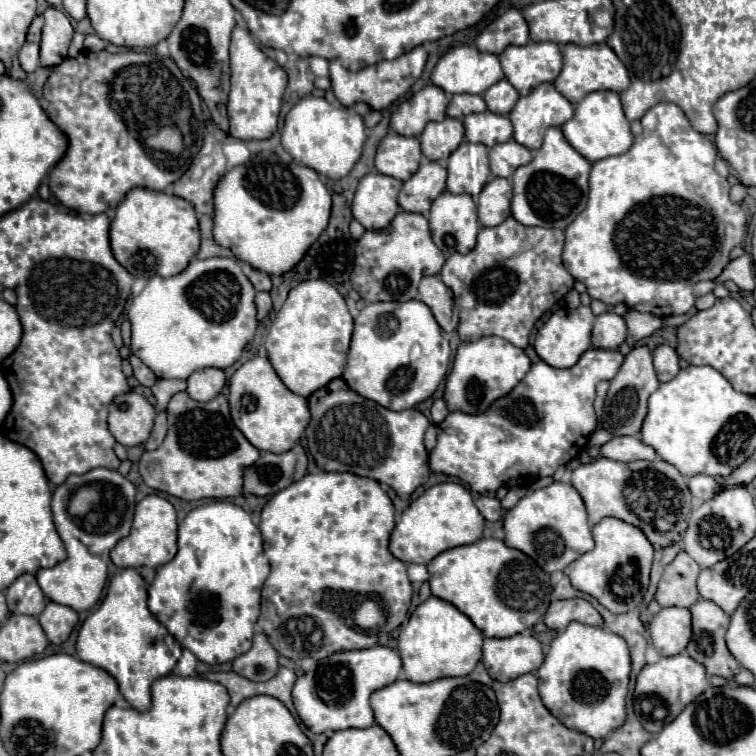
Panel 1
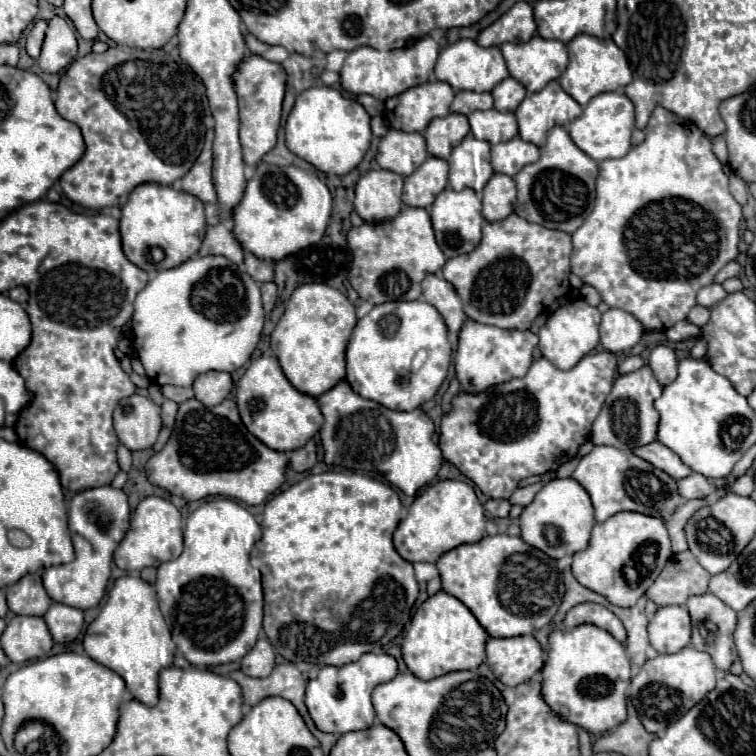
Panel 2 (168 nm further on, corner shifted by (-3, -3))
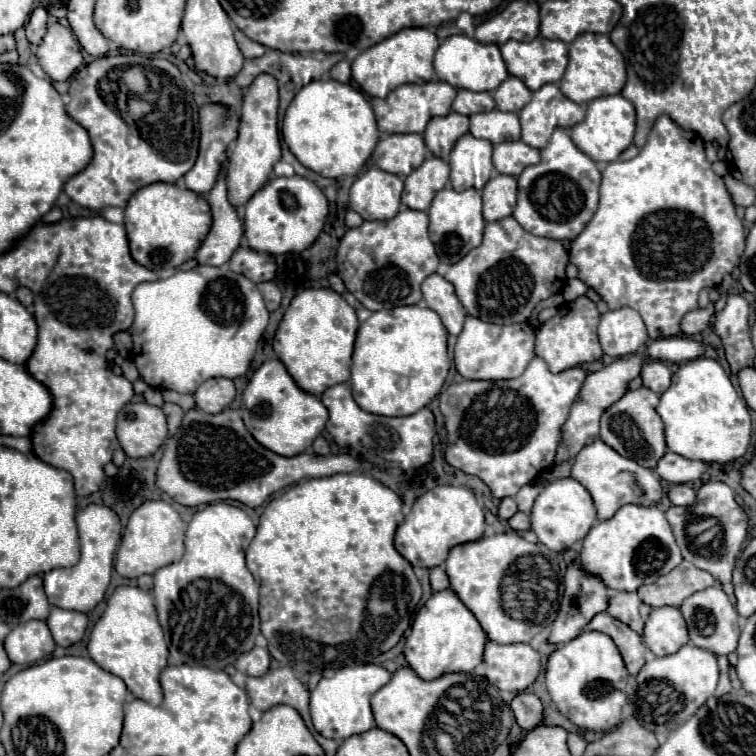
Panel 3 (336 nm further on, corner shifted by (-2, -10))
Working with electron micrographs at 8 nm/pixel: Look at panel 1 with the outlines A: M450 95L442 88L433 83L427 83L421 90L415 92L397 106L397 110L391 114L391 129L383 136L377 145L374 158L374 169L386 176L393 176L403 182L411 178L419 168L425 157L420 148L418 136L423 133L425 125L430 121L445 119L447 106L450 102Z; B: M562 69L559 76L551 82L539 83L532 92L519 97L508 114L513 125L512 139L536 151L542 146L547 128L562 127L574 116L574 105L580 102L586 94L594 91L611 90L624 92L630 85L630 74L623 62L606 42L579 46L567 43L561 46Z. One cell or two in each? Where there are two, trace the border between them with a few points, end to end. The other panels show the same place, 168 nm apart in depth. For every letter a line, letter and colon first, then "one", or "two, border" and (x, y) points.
A: two, border (391, 129), (396, 133), (417, 137)
B: two, border (554, 83), (553, 85), (573, 105)

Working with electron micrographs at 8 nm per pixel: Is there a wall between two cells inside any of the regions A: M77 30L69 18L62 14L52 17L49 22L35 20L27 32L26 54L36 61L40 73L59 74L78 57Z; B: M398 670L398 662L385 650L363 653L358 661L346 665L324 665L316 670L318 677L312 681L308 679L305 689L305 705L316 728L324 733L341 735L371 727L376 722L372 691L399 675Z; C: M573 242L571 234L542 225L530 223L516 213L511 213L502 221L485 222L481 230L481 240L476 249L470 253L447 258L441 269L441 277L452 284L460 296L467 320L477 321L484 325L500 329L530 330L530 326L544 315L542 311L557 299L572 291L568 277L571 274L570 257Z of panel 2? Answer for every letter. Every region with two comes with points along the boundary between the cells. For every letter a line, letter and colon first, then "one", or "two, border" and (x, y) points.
A: two, border (47, 22), (40, 52), (36, 60)
B: one
C: one

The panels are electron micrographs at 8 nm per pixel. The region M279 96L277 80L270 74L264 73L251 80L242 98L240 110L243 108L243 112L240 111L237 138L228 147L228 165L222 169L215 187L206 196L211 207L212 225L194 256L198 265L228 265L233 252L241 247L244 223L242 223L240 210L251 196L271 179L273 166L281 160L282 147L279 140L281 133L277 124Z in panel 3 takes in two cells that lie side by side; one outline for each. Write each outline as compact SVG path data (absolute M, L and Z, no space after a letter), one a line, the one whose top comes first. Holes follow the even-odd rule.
M264 73L251 80L242 98L240 110L243 108L243 112L240 111L238 135L228 147L228 165L225 167L227 199L238 210L243 209L251 196L265 186L273 176L273 166L281 160L281 133L277 124L279 96L277 80Z
M223 168L215 187L206 196L212 213L212 225L194 259L198 265L224 266L228 265L233 252L241 247L244 236L244 223L241 212L227 199L225 183L226 169Z

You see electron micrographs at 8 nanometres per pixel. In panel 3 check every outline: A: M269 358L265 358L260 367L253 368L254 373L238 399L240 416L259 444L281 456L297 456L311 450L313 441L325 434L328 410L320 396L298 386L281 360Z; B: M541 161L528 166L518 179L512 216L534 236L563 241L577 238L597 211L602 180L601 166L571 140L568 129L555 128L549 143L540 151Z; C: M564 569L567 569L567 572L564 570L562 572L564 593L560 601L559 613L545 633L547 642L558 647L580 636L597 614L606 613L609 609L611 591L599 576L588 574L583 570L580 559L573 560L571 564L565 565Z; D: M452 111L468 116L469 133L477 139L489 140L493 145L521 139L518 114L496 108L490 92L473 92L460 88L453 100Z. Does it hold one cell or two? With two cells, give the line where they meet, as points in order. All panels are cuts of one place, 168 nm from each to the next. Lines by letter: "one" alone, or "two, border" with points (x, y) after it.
A: one
B: one
C: one
D: two, border (495, 108), (478, 111), (468, 117)

